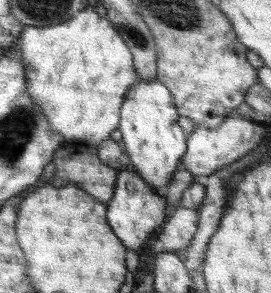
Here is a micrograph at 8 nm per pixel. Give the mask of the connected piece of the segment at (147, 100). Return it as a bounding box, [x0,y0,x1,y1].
[118,78,188,196]

